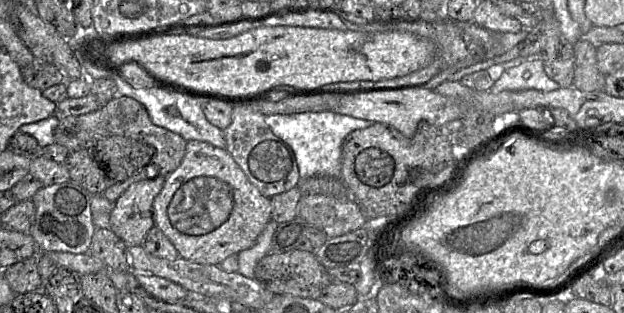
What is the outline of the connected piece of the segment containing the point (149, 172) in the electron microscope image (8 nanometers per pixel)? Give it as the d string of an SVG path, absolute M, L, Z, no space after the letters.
M115 97L96 111L61 119L54 131L54 140L55 143L72 151L102 137L114 135L129 136L148 144L153 148L153 157L139 172L103 192L103 196L112 203L115 203L128 187L135 182L153 179L158 176L167 177L179 167L185 155L187 141L179 134L153 124L145 107L131 97Z

